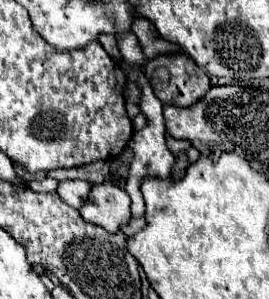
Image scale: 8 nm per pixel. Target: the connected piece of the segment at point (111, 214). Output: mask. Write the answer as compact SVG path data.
M107 180L107 182L95 186L87 194L85 204L79 212L87 222L97 222L105 230L117 232L121 228L121 224L131 218L129 204L131 204L131 200L129 200L127 192L123 188L119 188L117 184L113 184L111 180Z

